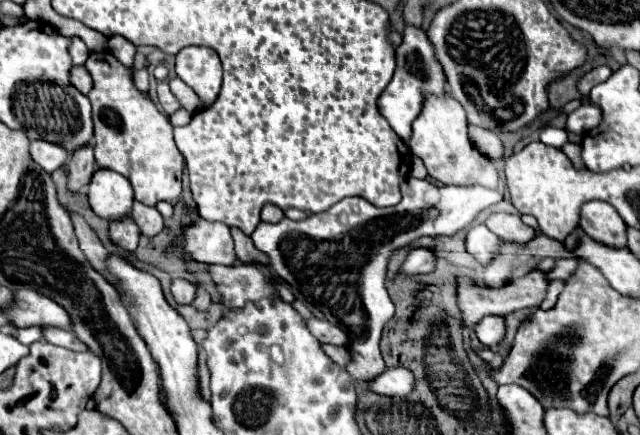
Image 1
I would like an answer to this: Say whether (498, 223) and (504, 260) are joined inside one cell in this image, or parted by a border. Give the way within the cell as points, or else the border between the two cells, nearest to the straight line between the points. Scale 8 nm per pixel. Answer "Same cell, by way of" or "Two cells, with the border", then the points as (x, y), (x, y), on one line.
Two cells, with the border (501, 241), (517, 242), (518, 244), (527, 244), (528, 242), (530, 242), (530, 240), (533, 240), (535, 238), (536, 233)

